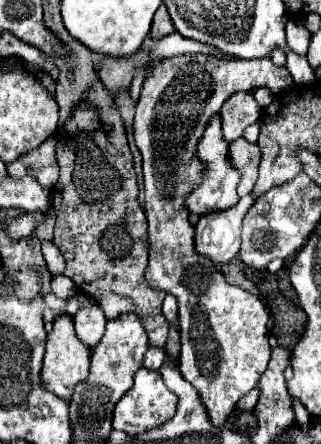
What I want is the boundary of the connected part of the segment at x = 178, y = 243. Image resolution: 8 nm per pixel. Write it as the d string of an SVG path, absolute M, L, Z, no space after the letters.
M276 50L270 58L244 60L244 58L216 58L206 54L184 54L160 60L150 76L144 80L142 98L136 106L134 116L134 140L142 154L144 168L144 186L146 186L146 218L148 218L148 236L150 236L150 260L146 268L146 282L156 288L172 294L178 300L178 326L182 334L182 354L180 354L180 372L196 390L206 408L208 420L214 428L222 428L230 414L236 408L236 402L256 388L262 372L270 362L270 344L268 322L270 313L261 299L240 286L232 286L224 280L222 272L214 268L214 262L194 248L194 226L188 222L186 196L200 184L204 176L204 162L196 156L196 146L204 136L204 128L198 124L208 124L214 114L218 114L224 100L240 90L256 90L260 86L272 90L274 94L286 92L294 80L284 68L286 54Z

